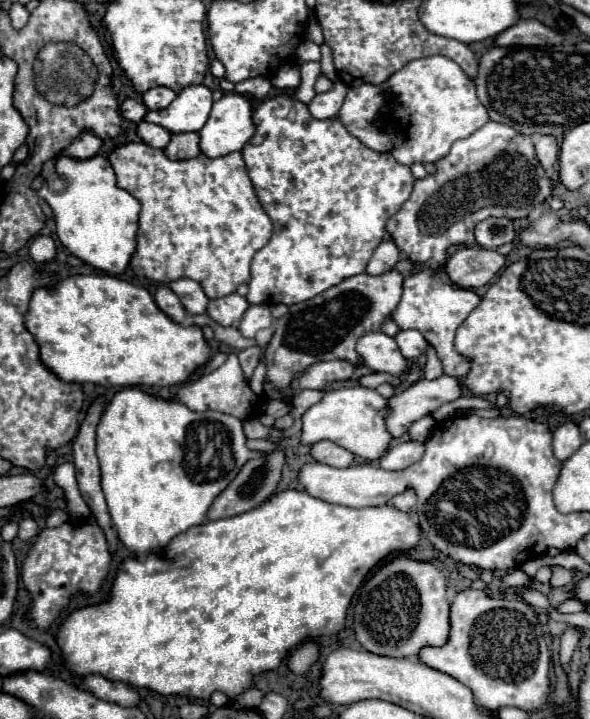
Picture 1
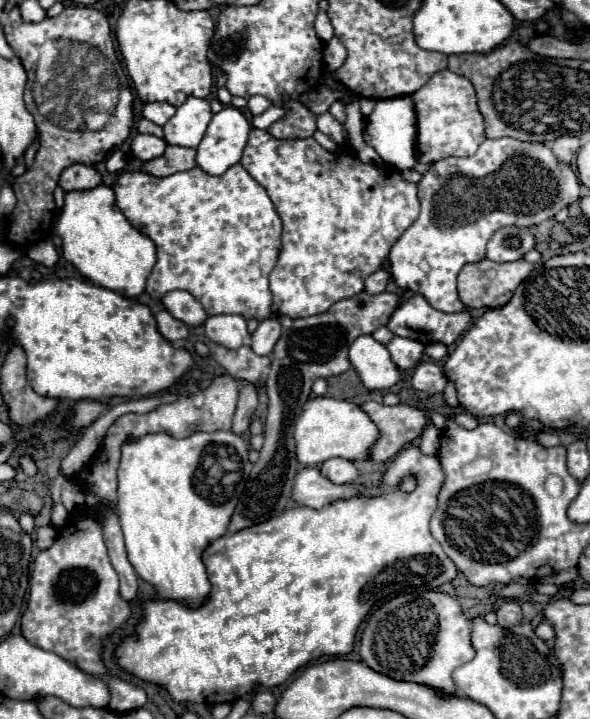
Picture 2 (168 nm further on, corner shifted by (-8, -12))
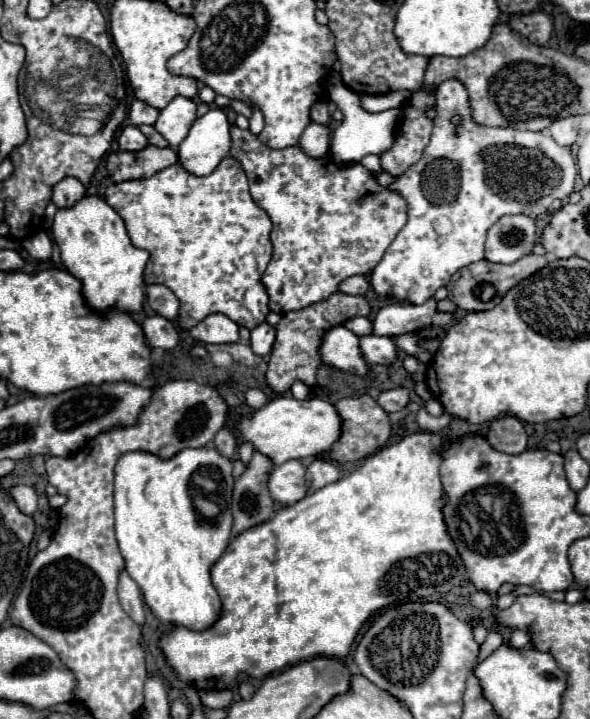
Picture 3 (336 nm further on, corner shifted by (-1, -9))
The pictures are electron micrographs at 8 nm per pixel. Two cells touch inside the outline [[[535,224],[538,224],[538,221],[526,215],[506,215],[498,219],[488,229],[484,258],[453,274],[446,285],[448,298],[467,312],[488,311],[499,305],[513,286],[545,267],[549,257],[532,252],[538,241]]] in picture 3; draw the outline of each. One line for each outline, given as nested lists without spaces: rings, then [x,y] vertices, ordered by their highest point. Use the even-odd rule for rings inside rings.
[[[506,215],[488,229],[484,258],[492,263],[511,264],[531,254],[538,241],[537,220],[526,215]]]
[[[533,252],[511,264],[492,263],[483,258],[482,261],[467,265],[453,274],[453,277],[451,277],[451,280],[446,285],[447,291],[449,291],[448,298],[457,307],[465,309],[467,312],[488,311],[499,305],[505,294],[513,286],[545,267],[548,260],[549,257],[534,254]]]

